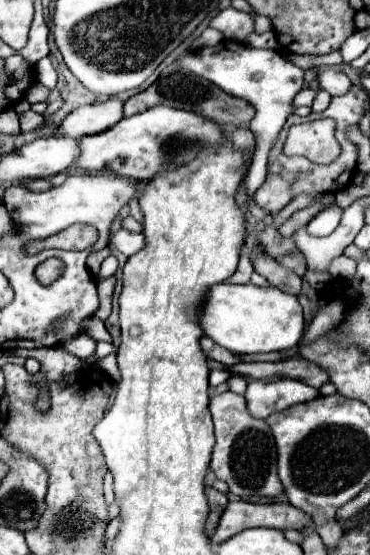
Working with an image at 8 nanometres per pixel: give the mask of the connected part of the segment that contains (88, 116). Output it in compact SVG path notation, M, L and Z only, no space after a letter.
M109 99L105 103L83 105L71 111L53 135L69 135L71 139L79 139L83 135L95 135L109 127L113 127L123 117L123 103L119 99Z

